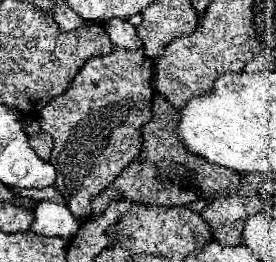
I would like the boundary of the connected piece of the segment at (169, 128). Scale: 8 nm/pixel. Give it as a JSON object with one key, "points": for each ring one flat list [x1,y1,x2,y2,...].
{"points":[[154,96,152,100,152,118,148,124,140,128,142,148,140,156,136,156,120,176,104,188,98,196,92,198,92,216,100,216,112,200,124,198,140,204,162,204,162,206,186,206,194,200,208,200,218,192,238,190,242,184,242,176,228,168,220,168,216,164,208,164,204,158,188,152,184,144,180,144,174,134,176,128,176,108,168,104,162,96]]}

